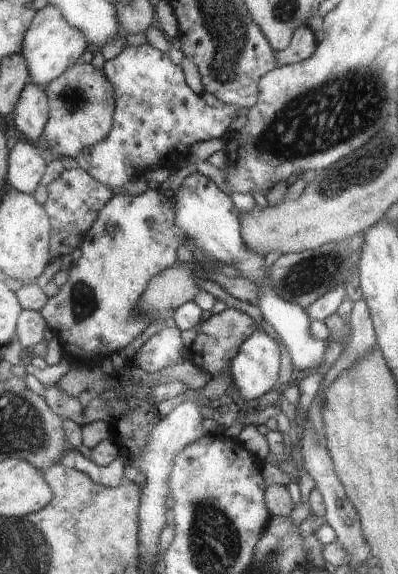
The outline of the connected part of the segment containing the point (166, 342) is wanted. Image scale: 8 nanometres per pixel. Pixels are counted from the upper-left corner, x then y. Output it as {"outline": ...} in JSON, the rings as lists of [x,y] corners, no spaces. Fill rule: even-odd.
{"outline":[[[163,326],[141,346],[132,364],[148,373],[161,372],[177,363],[182,346],[180,330]]]}

